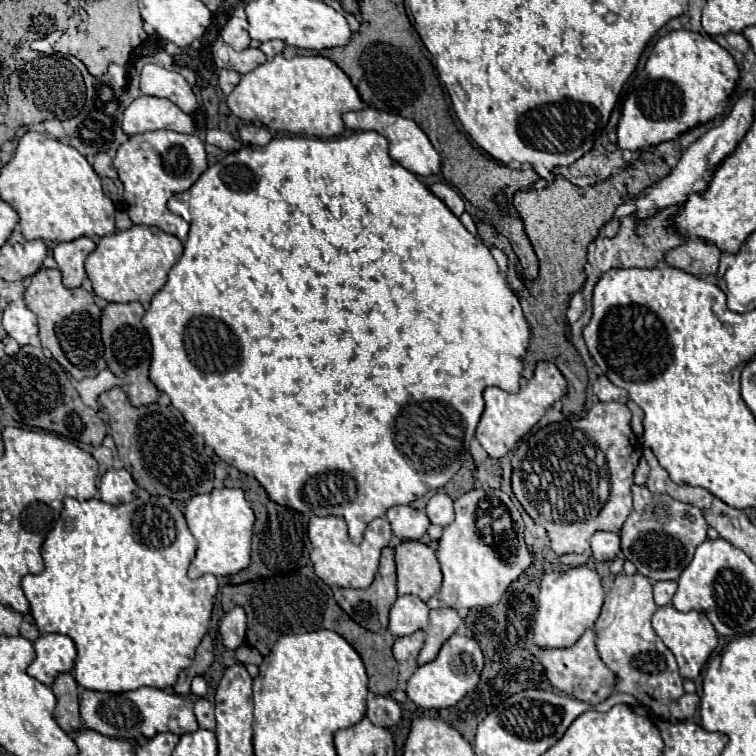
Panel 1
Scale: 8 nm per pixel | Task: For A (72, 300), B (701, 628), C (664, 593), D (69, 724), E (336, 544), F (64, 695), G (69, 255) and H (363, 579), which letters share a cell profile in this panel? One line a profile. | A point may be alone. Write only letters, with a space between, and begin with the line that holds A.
A
B
C
D F
E H
G

